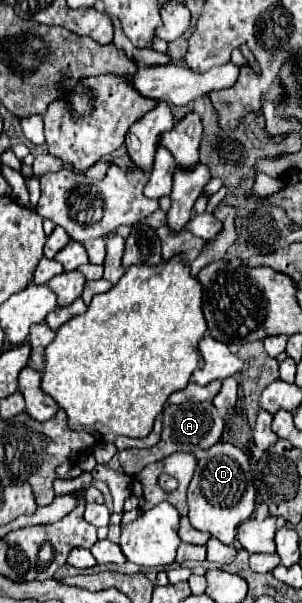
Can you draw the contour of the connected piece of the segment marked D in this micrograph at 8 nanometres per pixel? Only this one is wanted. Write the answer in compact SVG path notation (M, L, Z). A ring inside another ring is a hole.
M218 442L206 450L202 460L198 460L194 478L188 486L188 520L196 530L216 536L222 544L232 544L236 538L236 528L254 512L254 498L256 488L248 456L228 442Z

